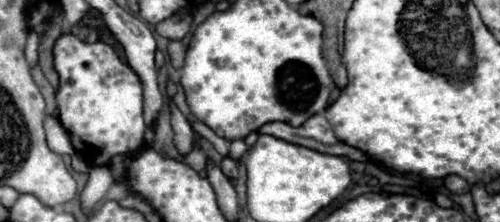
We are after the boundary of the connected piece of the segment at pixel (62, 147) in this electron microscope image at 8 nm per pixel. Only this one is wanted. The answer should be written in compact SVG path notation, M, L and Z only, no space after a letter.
M46 117L46 141L48 141L48 147L54 151L54 153L60 153L60 155L66 155L66 153L74 153L72 145L70 145L70 137L66 133L66 129L62 127L62 123L54 117Z

